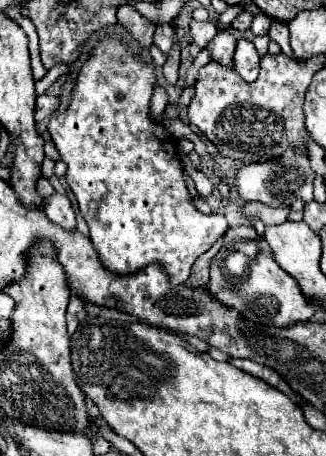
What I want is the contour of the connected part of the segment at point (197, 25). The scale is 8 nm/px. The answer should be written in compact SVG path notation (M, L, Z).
M196 19L190 21L192 39L194 39L196 45L200 45L200 47L208 45L208 41L216 35L216 31L218 31L218 27L216 27L212 21L196 21Z

